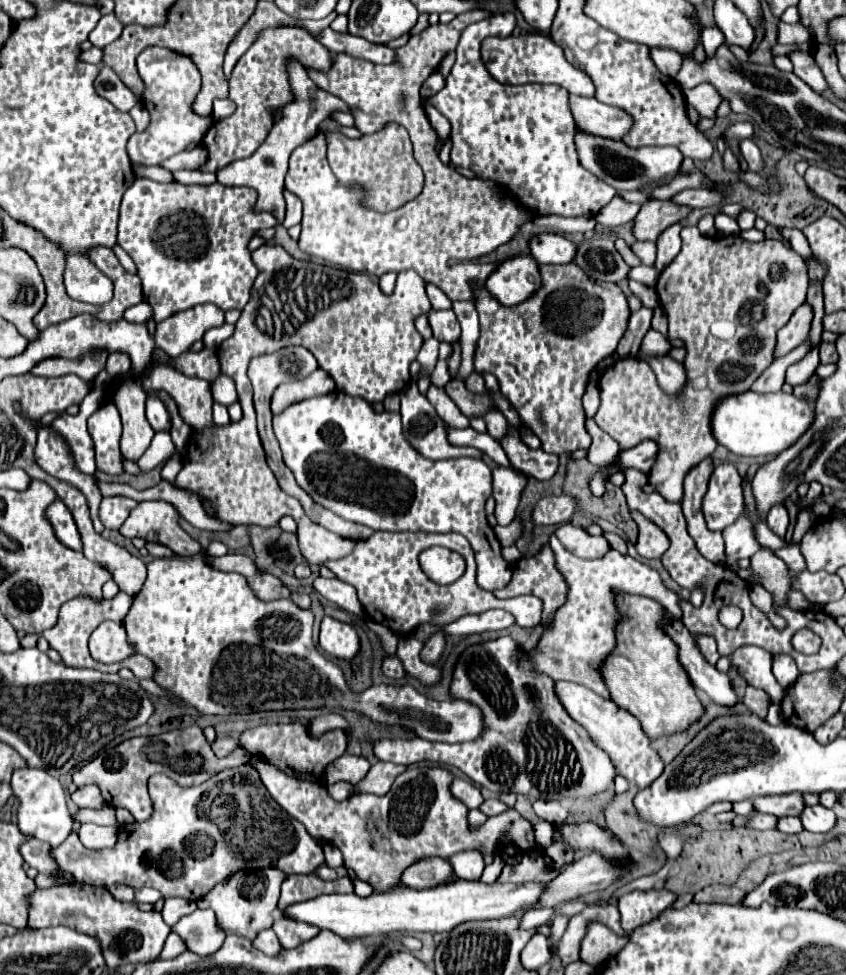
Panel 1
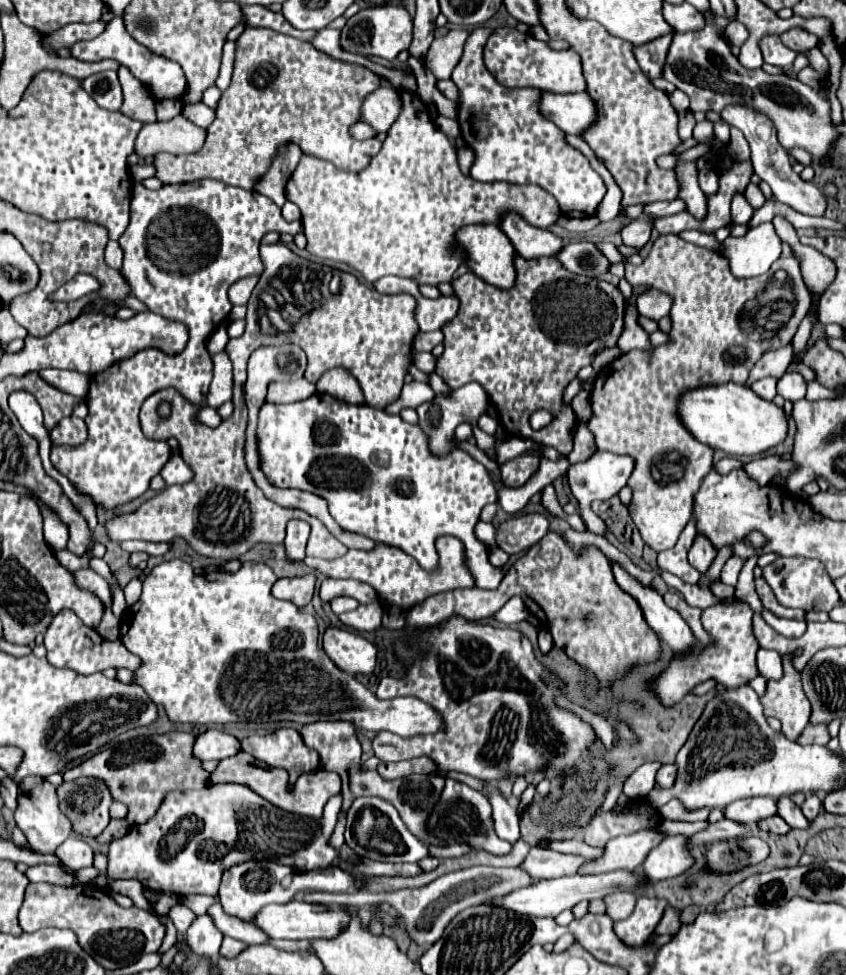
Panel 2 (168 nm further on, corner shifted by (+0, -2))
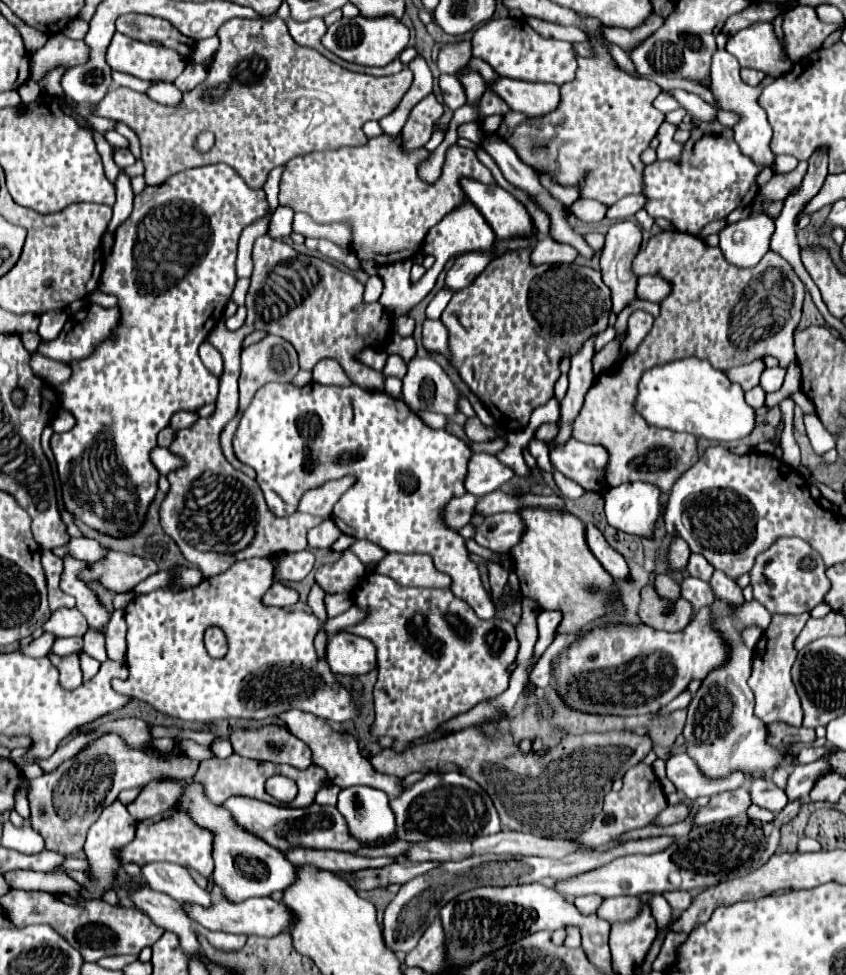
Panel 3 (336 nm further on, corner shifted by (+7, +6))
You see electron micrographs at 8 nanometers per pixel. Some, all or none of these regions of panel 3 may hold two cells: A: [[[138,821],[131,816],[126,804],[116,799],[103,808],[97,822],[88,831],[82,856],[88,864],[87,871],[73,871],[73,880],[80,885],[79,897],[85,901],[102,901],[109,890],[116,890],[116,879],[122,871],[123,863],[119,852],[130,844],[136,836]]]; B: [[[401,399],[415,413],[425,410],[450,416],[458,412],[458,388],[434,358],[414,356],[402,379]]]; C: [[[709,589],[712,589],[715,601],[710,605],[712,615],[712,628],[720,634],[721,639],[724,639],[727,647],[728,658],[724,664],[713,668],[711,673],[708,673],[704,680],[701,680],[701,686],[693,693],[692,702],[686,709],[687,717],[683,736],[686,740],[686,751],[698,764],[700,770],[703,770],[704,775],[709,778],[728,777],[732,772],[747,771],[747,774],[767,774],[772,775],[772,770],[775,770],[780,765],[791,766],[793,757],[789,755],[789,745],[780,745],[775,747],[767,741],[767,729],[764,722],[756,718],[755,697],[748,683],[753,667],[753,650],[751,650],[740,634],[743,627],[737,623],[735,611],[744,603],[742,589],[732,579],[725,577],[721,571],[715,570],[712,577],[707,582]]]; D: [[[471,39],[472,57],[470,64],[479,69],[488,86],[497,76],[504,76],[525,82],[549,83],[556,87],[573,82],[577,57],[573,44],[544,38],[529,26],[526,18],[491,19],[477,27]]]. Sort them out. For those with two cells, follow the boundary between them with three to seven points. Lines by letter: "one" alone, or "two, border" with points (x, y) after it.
A: one
B: one
C: one
D: two, border (472, 57), (475, 56), (485, 61), (499, 75)

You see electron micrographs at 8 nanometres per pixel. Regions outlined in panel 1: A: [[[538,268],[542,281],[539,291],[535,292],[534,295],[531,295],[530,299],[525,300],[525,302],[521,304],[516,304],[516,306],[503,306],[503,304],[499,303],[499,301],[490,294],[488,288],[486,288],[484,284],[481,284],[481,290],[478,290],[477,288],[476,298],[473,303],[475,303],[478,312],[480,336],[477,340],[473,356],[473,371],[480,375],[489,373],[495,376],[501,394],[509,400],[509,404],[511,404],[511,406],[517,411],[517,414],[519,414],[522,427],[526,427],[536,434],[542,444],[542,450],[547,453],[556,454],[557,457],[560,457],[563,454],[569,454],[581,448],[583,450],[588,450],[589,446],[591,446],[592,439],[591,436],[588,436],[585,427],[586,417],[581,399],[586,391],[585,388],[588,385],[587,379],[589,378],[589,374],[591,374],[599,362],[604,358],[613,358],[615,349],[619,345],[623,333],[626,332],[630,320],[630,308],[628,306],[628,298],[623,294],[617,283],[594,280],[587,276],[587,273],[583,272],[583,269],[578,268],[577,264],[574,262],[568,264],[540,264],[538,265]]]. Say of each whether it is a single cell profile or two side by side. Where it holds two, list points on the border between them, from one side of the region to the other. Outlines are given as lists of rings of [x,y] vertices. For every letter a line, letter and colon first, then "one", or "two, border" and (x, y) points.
A: one

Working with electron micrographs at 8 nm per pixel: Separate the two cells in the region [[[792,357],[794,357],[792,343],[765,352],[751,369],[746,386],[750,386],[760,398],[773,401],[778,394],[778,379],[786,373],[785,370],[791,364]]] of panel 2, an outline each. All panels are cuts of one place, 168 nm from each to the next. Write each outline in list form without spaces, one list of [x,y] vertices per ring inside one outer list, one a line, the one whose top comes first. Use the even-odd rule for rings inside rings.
[[[792,343],[765,352],[751,369],[746,386],[750,386],[752,382],[756,382],[760,378],[774,377],[779,379],[786,373],[785,370],[791,364],[792,357],[794,357],[794,345]]]
[[[765,377],[760,378],[756,382],[752,382],[750,388],[753,392],[756,392],[760,398],[766,398],[766,400],[773,401],[773,398],[778,394],[777,383],[777,378]]]

